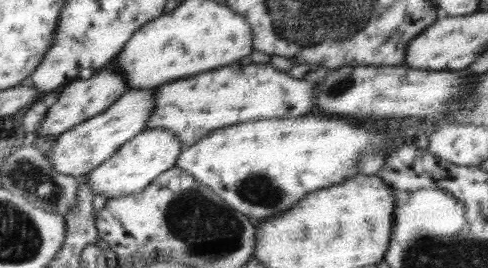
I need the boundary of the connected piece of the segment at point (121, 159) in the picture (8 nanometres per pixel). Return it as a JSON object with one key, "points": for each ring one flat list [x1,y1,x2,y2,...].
{"points":[[149,129,139,133,121,147,101,165,92,169,87,176,87,184,91,186,93,194,115,198,136,194,147,187,151,181,165,173,167,169,175,166,175,161,183,149,177,133,165,129]]}

